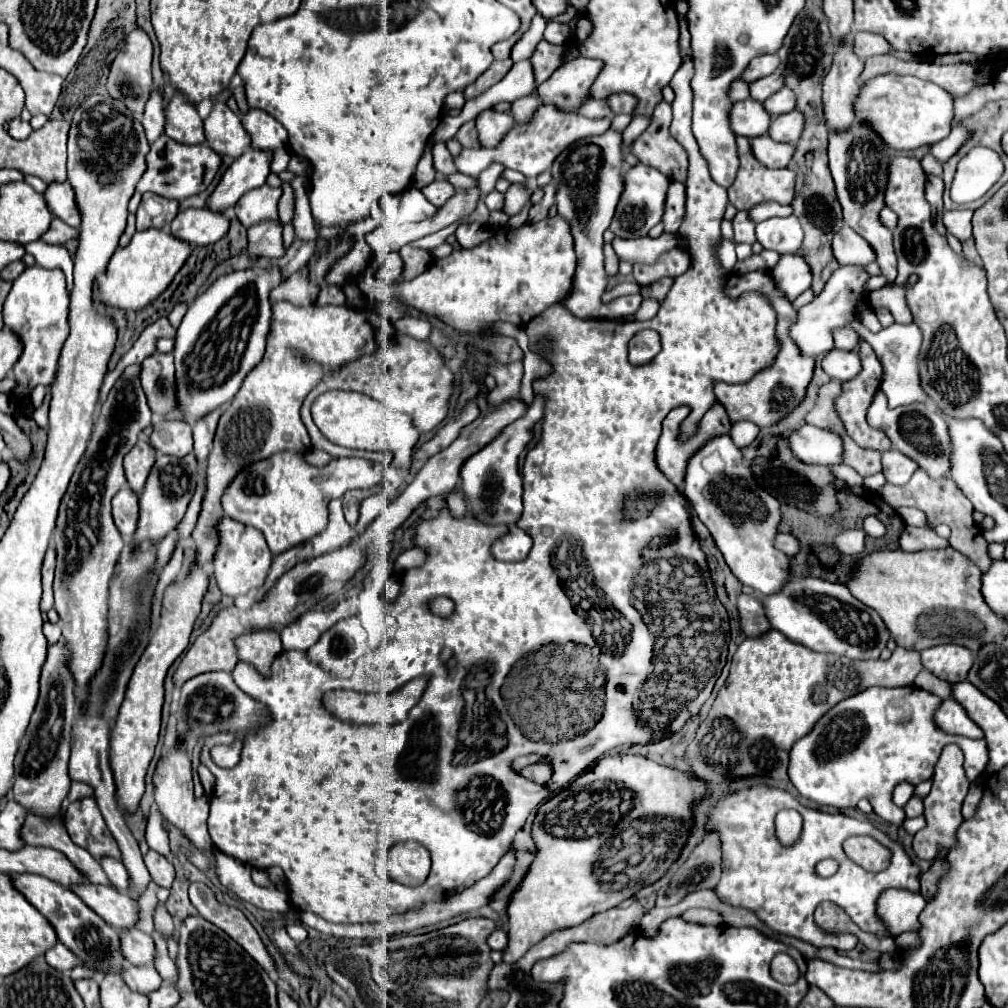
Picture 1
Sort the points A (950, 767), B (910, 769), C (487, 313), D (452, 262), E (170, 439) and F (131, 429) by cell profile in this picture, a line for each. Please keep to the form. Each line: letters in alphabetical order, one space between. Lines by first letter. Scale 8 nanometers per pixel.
A
B
C D
E
F

